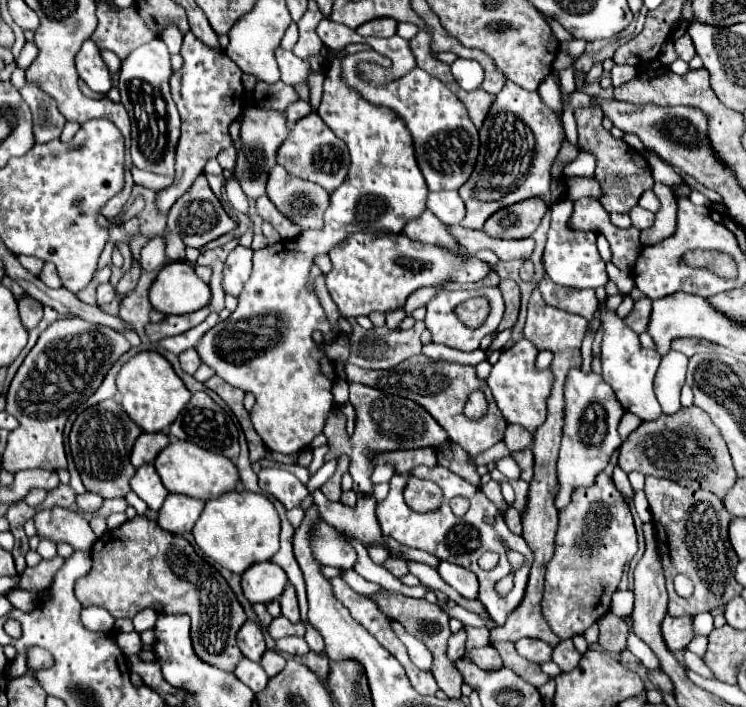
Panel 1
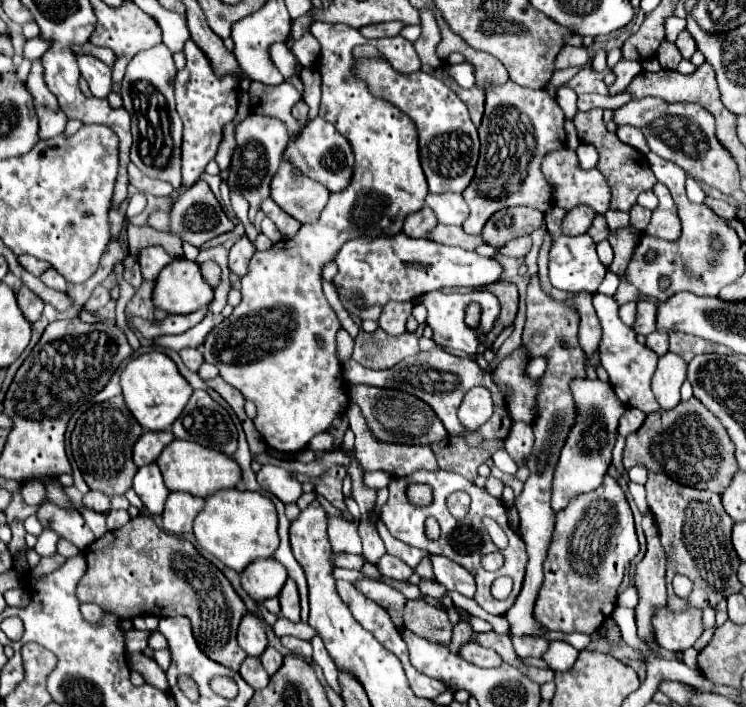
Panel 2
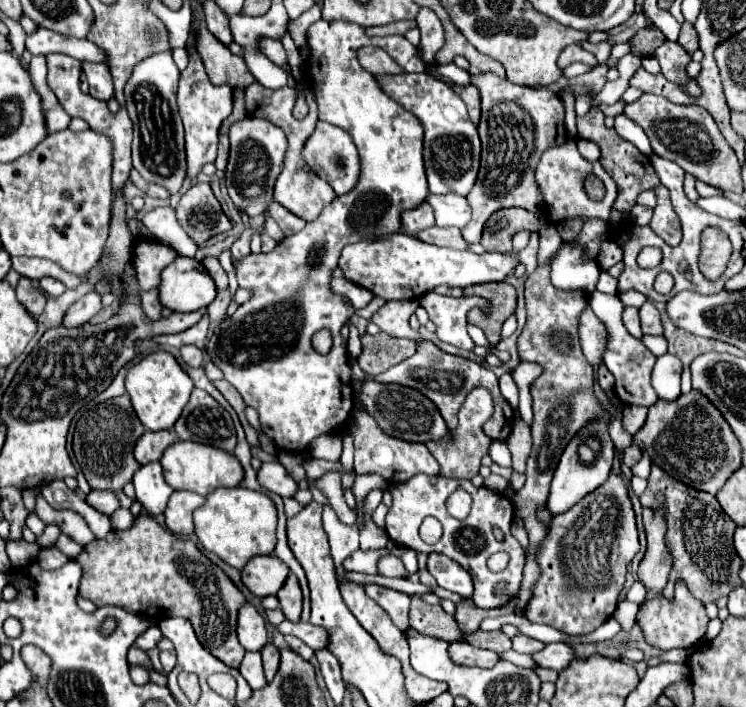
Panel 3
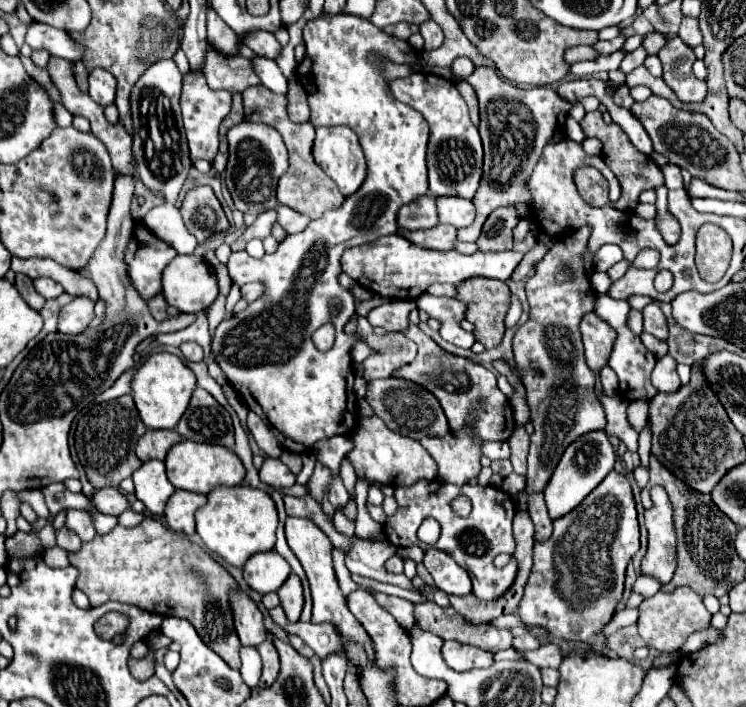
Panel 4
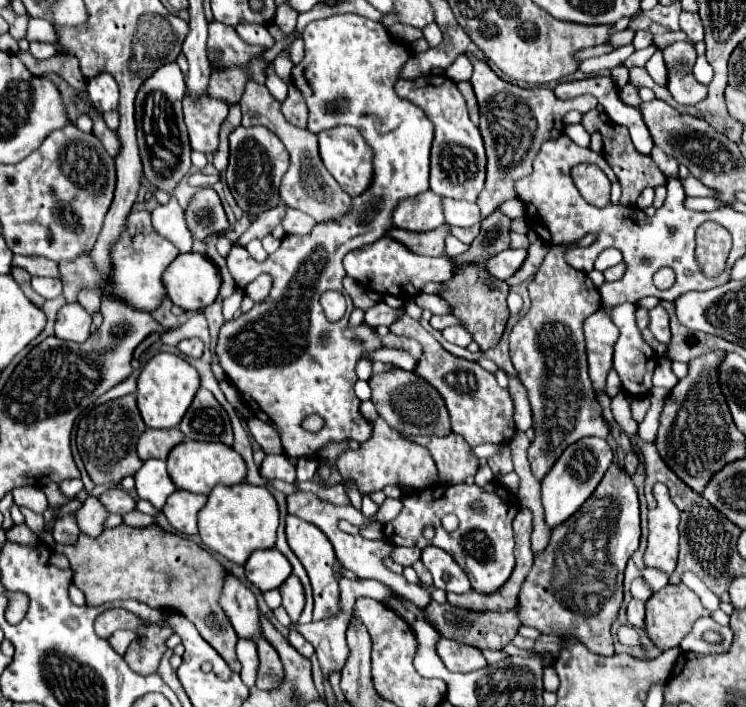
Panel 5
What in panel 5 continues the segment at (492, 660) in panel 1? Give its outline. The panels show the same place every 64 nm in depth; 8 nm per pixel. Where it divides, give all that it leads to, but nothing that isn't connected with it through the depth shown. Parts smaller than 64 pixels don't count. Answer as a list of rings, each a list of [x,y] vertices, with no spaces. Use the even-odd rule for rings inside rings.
[[[442,638],[438,642],[438,656],[442,658],[442,662],[452,672],[472,672],[476,668],[486,668],[488,666],[486,658],[482,656],[482,652],[478,648],[464,646],[456,640]],[[466,648],[468,648],[468,652],[466,652]]]

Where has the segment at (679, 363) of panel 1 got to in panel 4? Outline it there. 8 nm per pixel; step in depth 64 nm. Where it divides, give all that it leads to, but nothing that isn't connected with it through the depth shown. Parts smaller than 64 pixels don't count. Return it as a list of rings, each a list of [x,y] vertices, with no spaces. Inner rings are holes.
[[[662,356],[656,362],[656,368],[652,372],[652,384],[658,392],[676,392],[680,390],[680,378],[676,372],[676,360],[672,356]]]

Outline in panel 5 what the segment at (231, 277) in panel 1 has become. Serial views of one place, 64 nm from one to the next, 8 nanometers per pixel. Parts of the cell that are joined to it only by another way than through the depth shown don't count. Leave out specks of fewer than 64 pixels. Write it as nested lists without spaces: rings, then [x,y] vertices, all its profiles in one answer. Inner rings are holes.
[[[280,204],[280,206],[272,208],[270,212],[260,214],[260,216],[250,224],[250,228],[236,240],[236,246],[246,246],[246,244],[248,244],[252,238],[256,238],[256,236],[268,236],[268,234],[272,232],[272,228],[280,224],[280,216],[284,216],[284,208],[286,208],[286,206]]]

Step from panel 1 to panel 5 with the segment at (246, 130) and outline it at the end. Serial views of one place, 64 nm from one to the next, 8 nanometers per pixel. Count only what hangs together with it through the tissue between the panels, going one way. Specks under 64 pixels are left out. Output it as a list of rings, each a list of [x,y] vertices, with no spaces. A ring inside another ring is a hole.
[[[240,126],[230,134],[230,164],[226,170],[228,188],[246,214],[262,214],[280,204],[278,186],[288,170],[288,150],[276,134],[264,126]]]

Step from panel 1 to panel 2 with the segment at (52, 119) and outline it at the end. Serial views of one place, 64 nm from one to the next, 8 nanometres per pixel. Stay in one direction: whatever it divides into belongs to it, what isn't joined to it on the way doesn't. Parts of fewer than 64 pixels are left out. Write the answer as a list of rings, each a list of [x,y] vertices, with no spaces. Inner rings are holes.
[[[40,60],[32,62],[32,70],[26,80],[26,88],[34,100],[34,110],[36,110],[38,124],[40,124],[40,140],[48,140],[48,138],[62,134],[68,118],[58,108],[56,96],[52,96],[52,92],[44,84]]]

